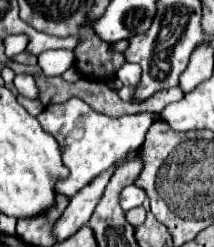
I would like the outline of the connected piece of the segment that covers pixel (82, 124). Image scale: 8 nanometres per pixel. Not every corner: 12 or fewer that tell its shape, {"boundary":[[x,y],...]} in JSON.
{"boundary":[[71,97],[41,127],[59,145],[73,197],[137,151],[159,113],[111,117]]}

